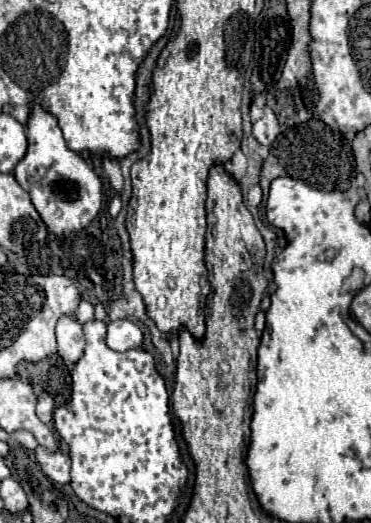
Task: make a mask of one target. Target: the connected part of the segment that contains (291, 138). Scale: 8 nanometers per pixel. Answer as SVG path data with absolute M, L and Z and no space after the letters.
M311 120L307 124L287 128L269 148L269 156L261 168L261 188L267 198L269 184L273 178L289 176L295 180L303 180L317 190L347 190L355 180L355 160L351 152L351 140L341 132L325 126L321 120Z

